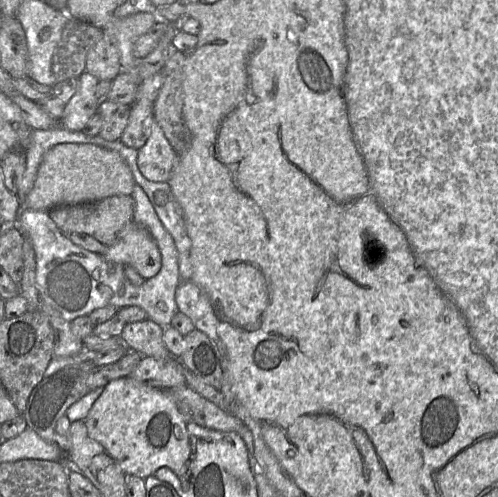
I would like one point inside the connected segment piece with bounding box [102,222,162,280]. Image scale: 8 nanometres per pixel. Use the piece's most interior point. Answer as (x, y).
(135, 246)

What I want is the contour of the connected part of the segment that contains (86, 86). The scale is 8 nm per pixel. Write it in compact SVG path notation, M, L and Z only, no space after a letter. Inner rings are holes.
M84 71L79 77L79 87L75 95L65 105L59 125L70 131L83 131L91 116L98 111L95 95L99 80Z

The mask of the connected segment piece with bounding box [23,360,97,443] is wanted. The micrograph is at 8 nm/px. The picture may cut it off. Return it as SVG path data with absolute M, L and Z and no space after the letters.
M83 360L43 378L31 392L23 412L27 427L35 431L43 440L50 443L54 442L57 421L65 415L71 405L90 392L87 386L87 378L96 368L97 366L91 360Z

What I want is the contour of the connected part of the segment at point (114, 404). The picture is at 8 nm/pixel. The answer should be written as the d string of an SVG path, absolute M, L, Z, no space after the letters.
M128 376L104 387L84 423L88 436L104 447L126 475L146 479L161 467L178 472L190 456L186 423L172 399L165 391Z

